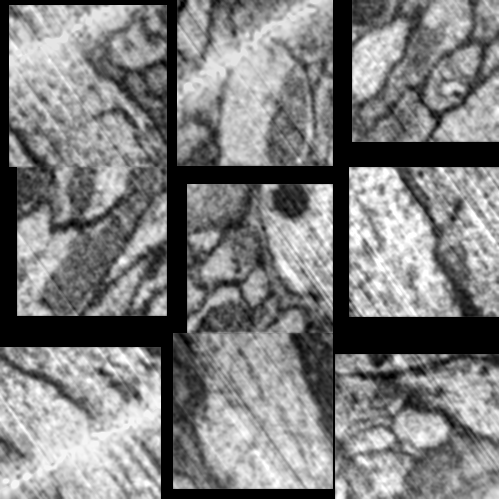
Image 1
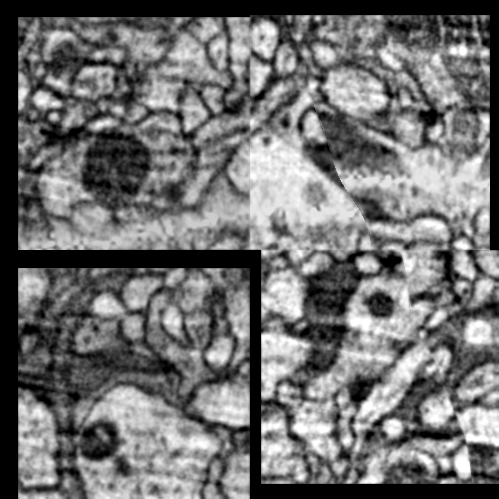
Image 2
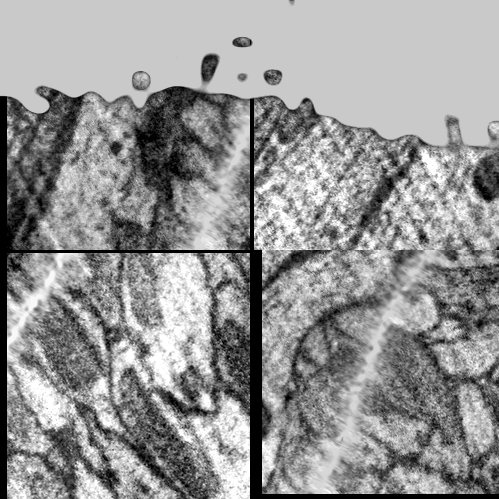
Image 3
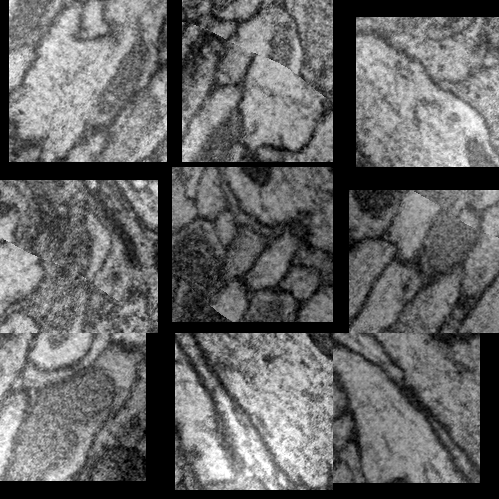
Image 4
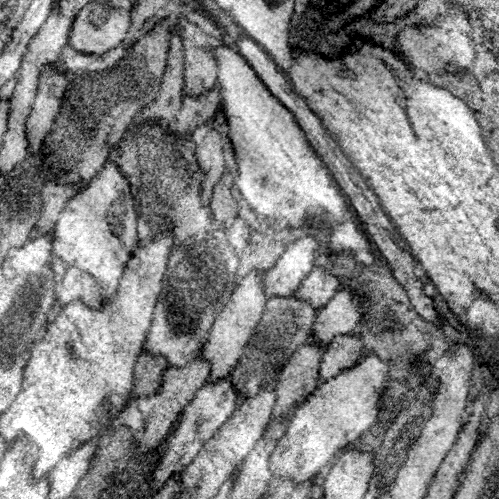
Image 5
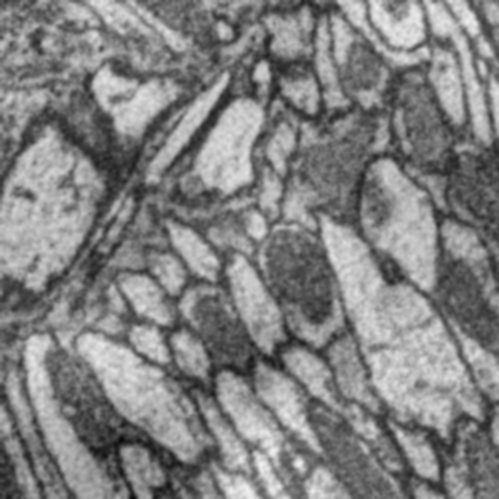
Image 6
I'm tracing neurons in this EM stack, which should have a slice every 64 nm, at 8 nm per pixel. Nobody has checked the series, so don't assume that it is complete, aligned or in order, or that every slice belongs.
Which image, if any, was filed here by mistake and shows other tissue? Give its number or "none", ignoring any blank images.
2

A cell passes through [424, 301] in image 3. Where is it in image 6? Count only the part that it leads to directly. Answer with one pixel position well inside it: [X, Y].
[400, 19]

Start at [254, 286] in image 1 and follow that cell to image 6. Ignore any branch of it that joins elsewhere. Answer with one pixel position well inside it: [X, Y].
[254, 222]

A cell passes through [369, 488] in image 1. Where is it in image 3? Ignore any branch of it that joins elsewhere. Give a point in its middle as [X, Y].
[488, 344]

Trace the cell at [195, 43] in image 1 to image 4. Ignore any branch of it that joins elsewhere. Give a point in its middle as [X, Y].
[0, 444]

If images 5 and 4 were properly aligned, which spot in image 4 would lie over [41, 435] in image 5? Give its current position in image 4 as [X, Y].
[63, 104]

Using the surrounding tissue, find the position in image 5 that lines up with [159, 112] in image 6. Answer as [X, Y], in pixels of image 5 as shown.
[339, 112]

